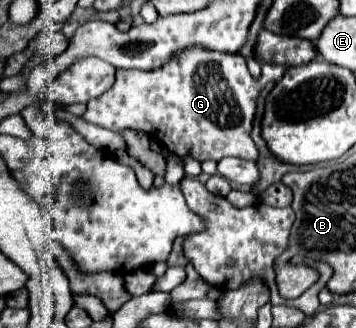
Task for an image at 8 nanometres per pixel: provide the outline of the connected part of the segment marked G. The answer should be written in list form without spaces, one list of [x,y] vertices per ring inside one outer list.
[[[188,48],[184,50],[176,60],[150,70],[118,70],[114,86],[104,92],[104,96],[98,96],[96,100],[88,102],[88,110],[84,114],[84,120],[114,130],[138,130],[160,142],[168,152],[176,156],[192,156],[194,160],[220,160],[224,156],[236,156],[244,160],[256,162],[258,150],[250,138],[252,130],[252,118],[256,110],[256,98],[258,92],[268,82],[278,82],[282,79],[286,66],[263,63],[260,80],[254,80],[246,68],[246,58],[240,54],[226,54],[226,52],[212,52],[204,48]]]

